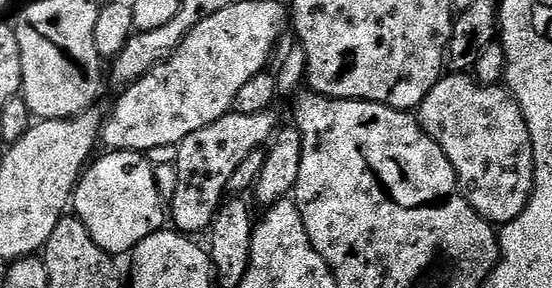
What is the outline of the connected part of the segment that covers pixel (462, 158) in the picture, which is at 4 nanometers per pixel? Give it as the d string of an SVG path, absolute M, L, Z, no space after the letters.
M450 73L424 97L416 114L428 137L432 137L436 145L444 149L448 161L452 161L459 188L474 212L491 225L505 225L520 217L534 188L534 150L524 113L509 90L498 85L483 85L466 73Z

